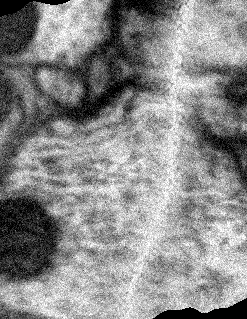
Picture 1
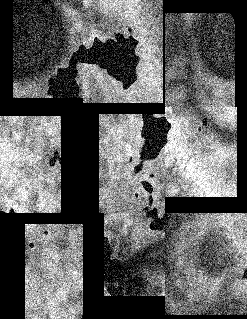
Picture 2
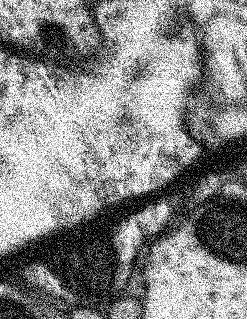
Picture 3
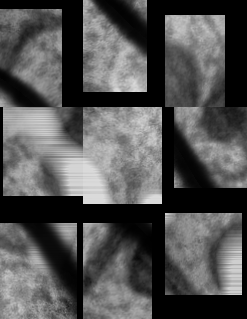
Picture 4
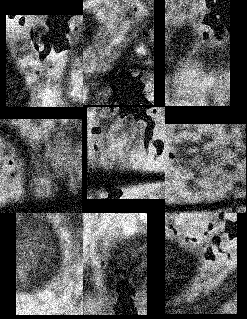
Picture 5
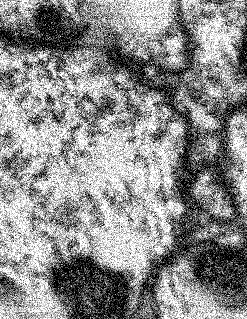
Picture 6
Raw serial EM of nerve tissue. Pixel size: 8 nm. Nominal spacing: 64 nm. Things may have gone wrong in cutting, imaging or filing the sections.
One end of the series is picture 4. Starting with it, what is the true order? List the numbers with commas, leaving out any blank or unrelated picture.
4, 2, 5, 1, 6, 3

